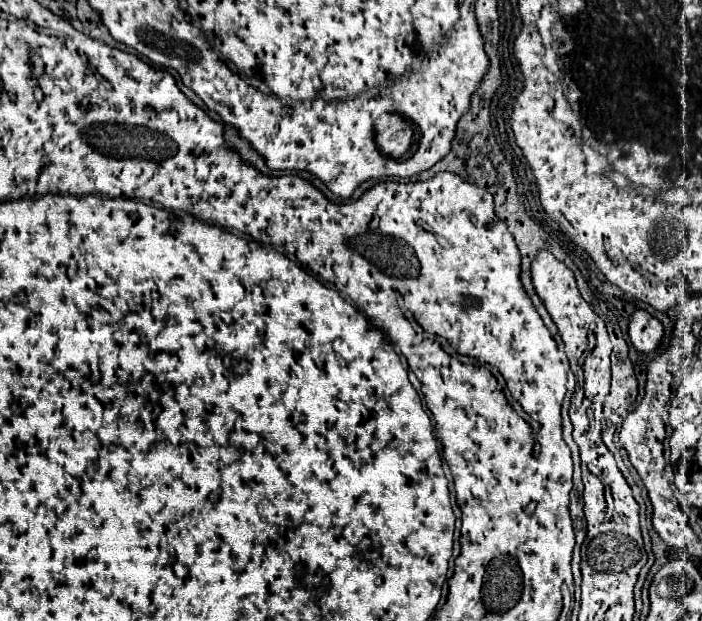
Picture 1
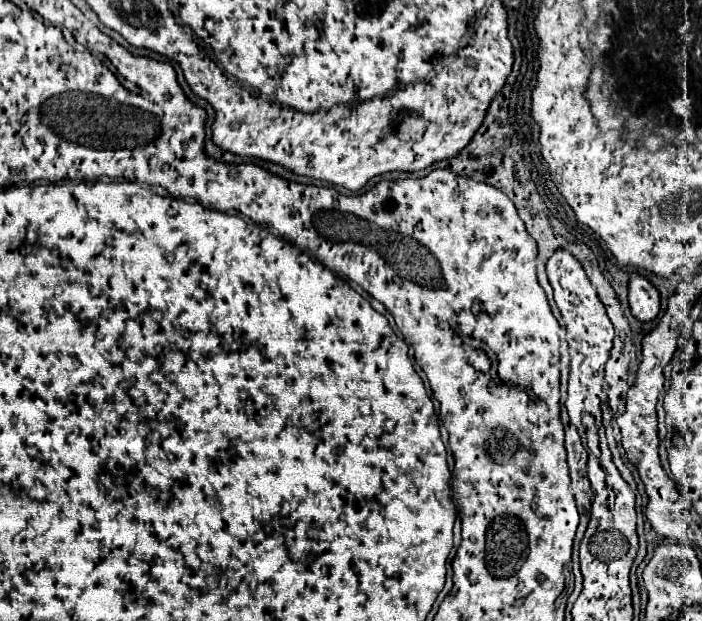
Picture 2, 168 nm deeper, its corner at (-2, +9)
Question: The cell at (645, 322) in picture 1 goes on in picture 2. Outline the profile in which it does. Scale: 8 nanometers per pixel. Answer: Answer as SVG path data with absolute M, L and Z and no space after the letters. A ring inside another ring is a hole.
M633 272L629 278L629 306L637 320L649 322L659 314L659 290L641 274Z

